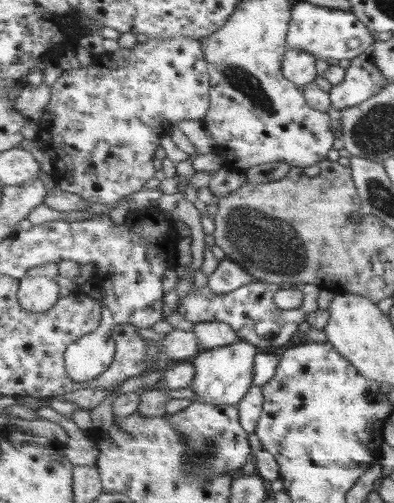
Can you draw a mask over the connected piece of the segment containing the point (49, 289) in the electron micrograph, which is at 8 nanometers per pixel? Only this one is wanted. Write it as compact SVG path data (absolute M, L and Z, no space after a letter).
M27 275L20 280L20 302L26 310L45 313L59 301L61 288L50 277Z

